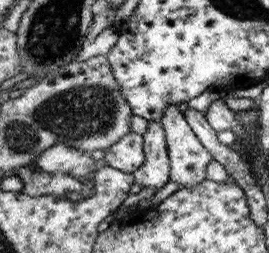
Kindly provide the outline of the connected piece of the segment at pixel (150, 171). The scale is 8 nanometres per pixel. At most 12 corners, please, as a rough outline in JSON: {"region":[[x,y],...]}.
{"region":[[160,121],[142,134],[145,160],[134,183],[161,188],[169,181],[167,147]]}

